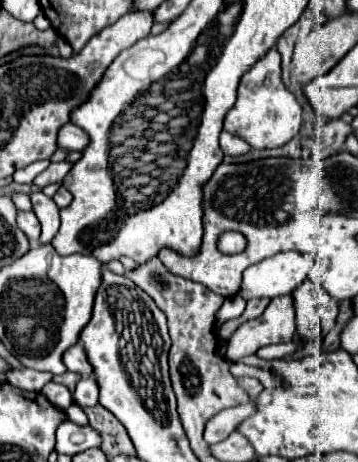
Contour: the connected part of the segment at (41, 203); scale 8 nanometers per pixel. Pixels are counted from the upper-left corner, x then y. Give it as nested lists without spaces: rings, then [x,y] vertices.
[[[39,190],[31,192],[29,198],[31,198],[31,204],[33,204],[33,212],[37,214],[37,218],[39,218],[41,226],[43,226],[43,234],[41,234],[39,242],[41,244],[51,242],[51,238],[59,230],[59,208],[57,208],[57,204],[51,198],[47,198]]]

